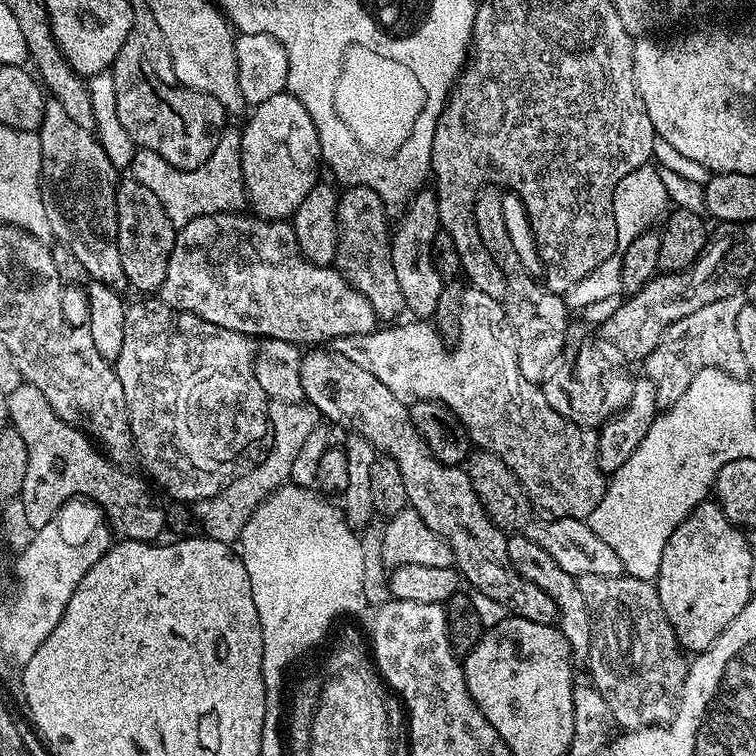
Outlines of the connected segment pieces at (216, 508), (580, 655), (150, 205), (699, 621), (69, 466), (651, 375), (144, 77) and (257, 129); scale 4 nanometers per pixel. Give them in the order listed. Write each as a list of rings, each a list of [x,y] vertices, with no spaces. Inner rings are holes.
[[[273,400],[267,405],[268,420],[272,423],[272,449],[268,456],[264,456],[252,469],[241,471],[235,480],[218,494],[214,494],[205,500],[195,501],[194,511],[196,520],[200,523],[203,535],[210,537],[229,546],[235,545],[242,534],[242,526],[250,522],[250,516],[254,510],[258,510],[260,503],[271,492],[277,492],[283,484],[292,479],[292,467],[298,450],[306,442],[310,430],[321,427],[322,417],[320,411],[307,402],[295,404]]]
[[[508,536],[508,557],[514,570],[518,570],[518,574],[522,574],[526,582],[534,582],[538,590],[546,590],[546,594],[550,594],[556,607],[560,633],[571,646],[573,657],[577,661],[587,661],[592,647],[592,621],[588,619],[586,598],[582,598],[582,590],[578,590],[577,577],[566,574],[566,570],[562,570],[562,566],[558,566],[558,562],[554,562],[554,558],[550,558],[550,554],[546,554],[546,550],[538,546],[538,542],[530,542],[530,538],[525,536]]]
[[[131,178],[121,179],[116,185],[116,217],[118,218],[118,254],[122,254],[122,270],[127,287],[137,288],[140,294],[159,293],[166,266],[174,250],[178,229],[170,222],[162,202]]]
[[[705,502],[699,504],[676,527],[662,550],[662,562],[658,566],[654,583],[662,602],[662,610],[685,653],[699,654],[706,651],[722,634],[722,630],[726,630],[726,626],[730,626],[730,622],[734,622],[738,614],[742,614],[746,602],[754,595],[754,589],[750,586],[750,566],[754,563],[754,556],[747,538],[743,535],[747,536],[730,522],[719,504]]]
[[[29,384],[12,396],[8,419],[11,427],[22,434],[22,442],[26,442],[28,465],[26,478],[22,482],[22,495],[32,524],[46,526],[46,522],[54,518],[66,501],[83,498],[93,500],[98,505],[108,527],[117,537],[149,542],[159,541],[163,537],[160,535],[164,532],[164,512],[152,497],[153,489],[149,481],[139,480],[124,472],[128,470],[112,463],[84,433],[62,422],[38,386]]]
[[[733,294],[721,300],[715,300],[706,306],[702,306],[702,310],[694,310],[694,314],[686,314],[686,318],[674,322],[661,334],[654,350],[650,350],[650,354],[645,356],[642,361],[643,375],[650,382],[654,382],[656,399],[661,405],[669,406],[677,402],[678,398],[686,392],[686,388],[693,381],[694,376],[700,370],[706,370],[707,367],[714,367],[741,378],[749,375],[746,357],[742,355],[742,345],[738,342],[738,310],[742,310],[745,303],[743,295],[740,294]]]
[[[135,35],[128,36],[126,42],[122,42],[118,58],[112,63],[110,71],[114,78],[114,94],[118,94],[118,118],[122,126],[126,126],[126,134],[130,134],[137,149],[154,150],[154,154],[175,168],[197,168],[206,162],[206,158],[210,158],[210,154],[214,154],[220,137],[226,131],[226,113],[218,98],[210,98],[210,94],[183,86],[177,87],[177,92],[168,92],[169,81],[160,79],[154,71],[144,41]]]
[[[287,90],[255,105],[252,117],[240,132],[240,165],[244,191],[251,211],[266,220],[282,220],[298,210],[302,198],[318,182],[322,169],[318,130],[306,114],[306,106]]]

